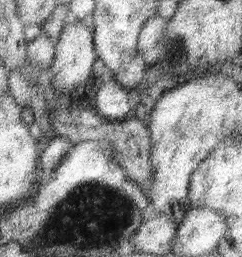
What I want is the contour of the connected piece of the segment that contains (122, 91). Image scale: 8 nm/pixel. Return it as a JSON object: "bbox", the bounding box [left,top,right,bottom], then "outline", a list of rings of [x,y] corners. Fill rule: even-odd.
{"bbox":[95,80,131,120],"outline":[[[118,80],[102,84],[96,93],[95,103],[102,116],[109,116],[110,119],[121,120],[131,113],[130,92]]]}

